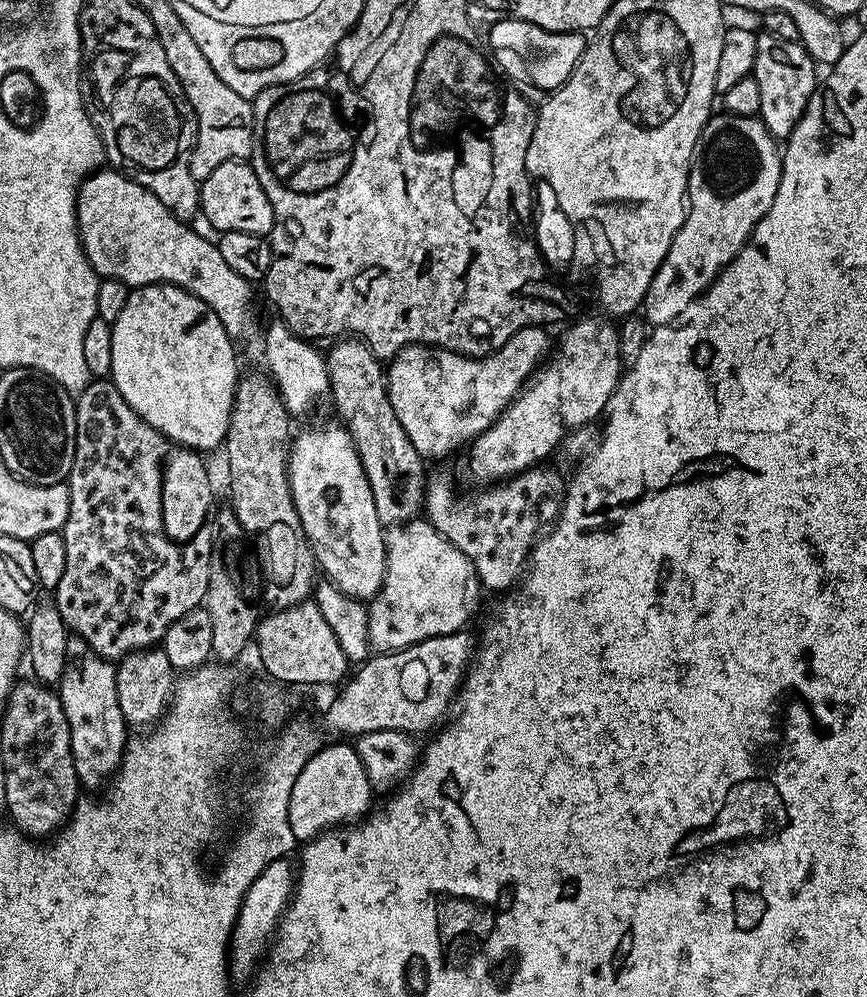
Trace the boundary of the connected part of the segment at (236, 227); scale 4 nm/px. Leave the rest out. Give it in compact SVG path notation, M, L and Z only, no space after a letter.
M242 160L222 162L199 185L200 212L221 232L249 232L267 237L272 231L272 207L262 182L258 182L251 163Z

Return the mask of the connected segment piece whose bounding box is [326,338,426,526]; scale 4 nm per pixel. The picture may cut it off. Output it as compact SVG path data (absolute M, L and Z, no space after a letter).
M340 338L335 341L336 344L332 349L327 349L326 359L328 361L328 387L330 389L330 400L336 403L336 412L345 428L348 429L350 438L356 447L358 458L362 462L362 470L366 470L366 478L370 482L370 494L374 494L374 510L378 510L378 518L381 525L399 526L405 524L407 520L417 519L421 515L424 507L424 489L426 487L426 467L425 461L418 454L418 450L414 450L414 442L410 442L410 438L406 438L406 430L402 430L402 422L398 422L397 416L394 414L394 406L390 406L390 398L388 397L388 386L386 383L386 372L382 367L382 362L376 357L372 351L368 349L367 344L359 338Z

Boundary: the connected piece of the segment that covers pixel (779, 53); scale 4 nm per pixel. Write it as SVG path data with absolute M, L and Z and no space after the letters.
M761 31L757 35L752 75L756 77L762 98L758 115L778 142L787 141L788 135L802 118L808 99L818 87L816 71L818 71L816 61L810 58L810 54L802 47L799 40L776 37L766 31Z

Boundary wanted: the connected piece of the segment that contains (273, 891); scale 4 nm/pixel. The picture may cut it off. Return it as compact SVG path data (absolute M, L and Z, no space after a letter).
M284 858L270 862L266 870L262 870L262 874L254 878L250 890L246 890L236 925L232 930L232 942L228 953L228 971L233 981L247 981L268 951L280 916L287 908L294 891L294 868L293 865L291 868L288 862Z

